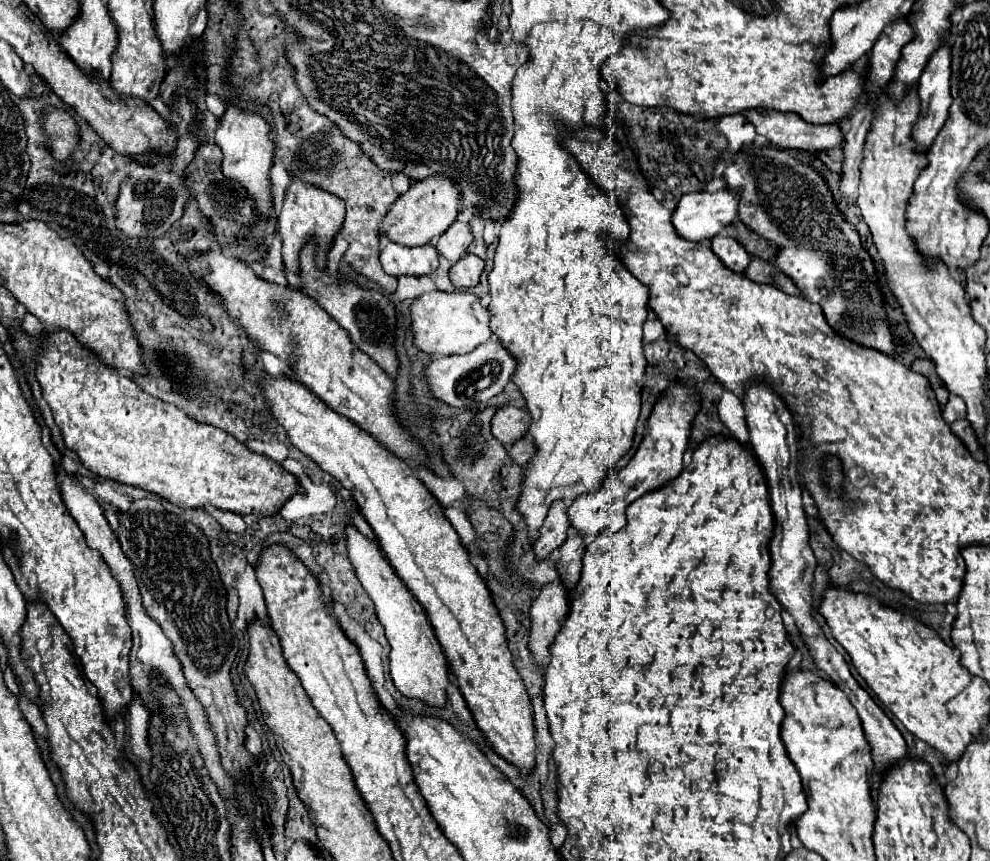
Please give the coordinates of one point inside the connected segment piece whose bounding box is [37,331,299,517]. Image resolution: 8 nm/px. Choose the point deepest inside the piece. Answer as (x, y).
(120, 432)

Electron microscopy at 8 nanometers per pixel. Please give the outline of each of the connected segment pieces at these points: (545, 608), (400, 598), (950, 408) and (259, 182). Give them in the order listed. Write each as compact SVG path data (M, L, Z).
M561 581L545 585L539 591L539 597L531 605L531 633L529 633L529 651L539 667L549 663L549 645L555 639L555 633L561 629L563 619L567 617L569 599Z
M353 525L347 527L347 549L349 559L355 565L357 577L367 591L367 595L375 603L375 613L381 625L385 627L387 641L391 645L389 661L391 661L391 679L395 687L405 695L413 699L421 699L427 705L441 707L447 701L447 659L443 655L443 649L431 629L431 623L427 621L427 615L419 601L409 593L407 585L397 577L393 567L387 563L383 553L379 551L377 543L367 539L363 533L359 533Z
M949 395L949 401L947 401L947 405L943 407L943 419L951 425L953 421L957 421L957 419L963 419L965 417L965 405L963 405L963 401L959 399L959 397L955 397L955 395Z
M229 105L227 111L225 111L225 115L221 117L221 127L219 127L217 133L215 133L215 143L219 143L219 145L221 145L221 151L223 151L223 165L221 165L223 173L225 173L227 177L239 181L239 183L247 189L247 193L257 201L259 213L263 213L265 217L269 217L269 219L273 221L273 217L271 217L273 201L271 201L269 169L273 167L273 149L275 149L275 145L273 145L273 141L269 141L269 133L271 133L271 127L269 127L269 123L267 123L261 115L247 113L247 111L241 111L241 109L235 109L233 105Z

